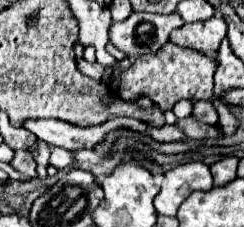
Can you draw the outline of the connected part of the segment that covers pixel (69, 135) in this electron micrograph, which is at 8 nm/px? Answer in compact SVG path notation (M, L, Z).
M42 118L42 120L26 120L24 128L34 132L40 140L62 146L66 150L80 150L80 148L92 148L96 142L104 138L106 132L114 128L132 128L138 132L146 132L146 124L134 118L114 118L106 124L90 126L90 128L78 128L76 124L66 124L62 120Z

